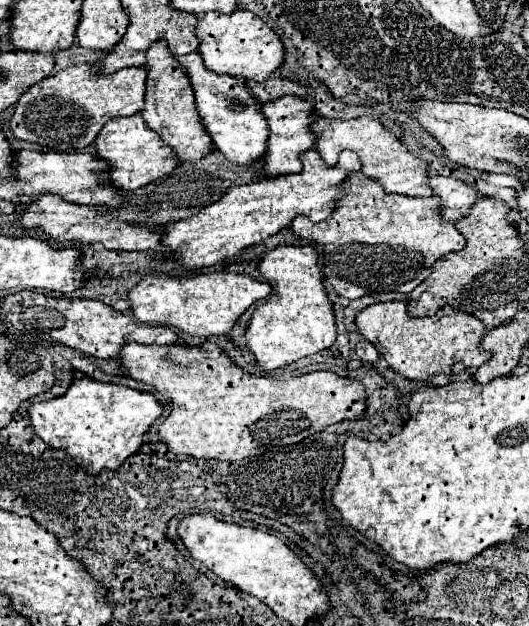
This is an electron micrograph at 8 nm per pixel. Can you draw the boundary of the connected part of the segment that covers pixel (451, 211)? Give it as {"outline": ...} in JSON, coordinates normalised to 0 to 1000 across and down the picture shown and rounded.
{"outline":[[[813,281],[813,300],[820,313],[832,316],[832,345],[847,355],[858,355],[888,339],[888,329],[904,319],[900,304],[877,294],[873,288]]]}

